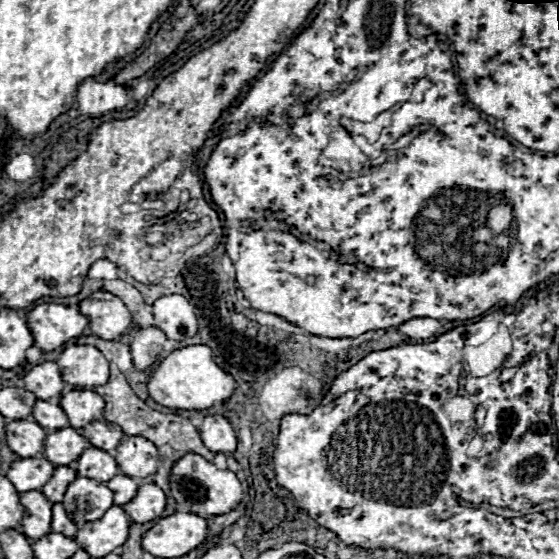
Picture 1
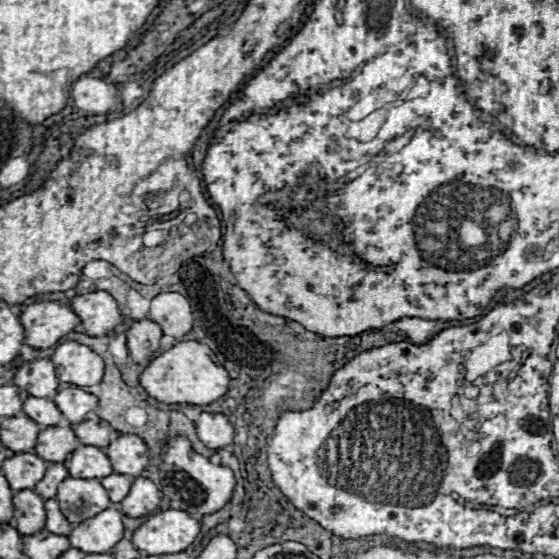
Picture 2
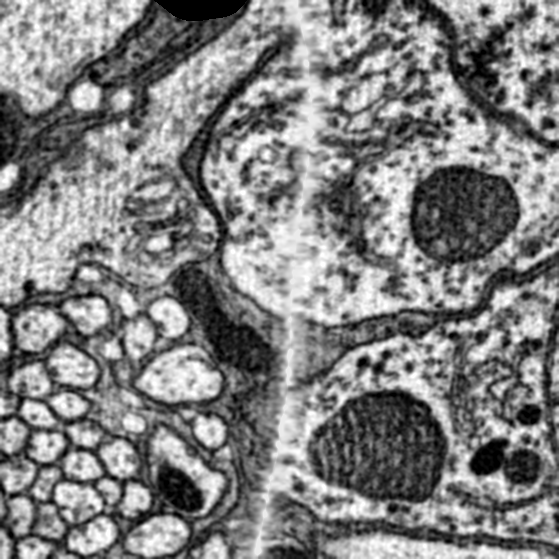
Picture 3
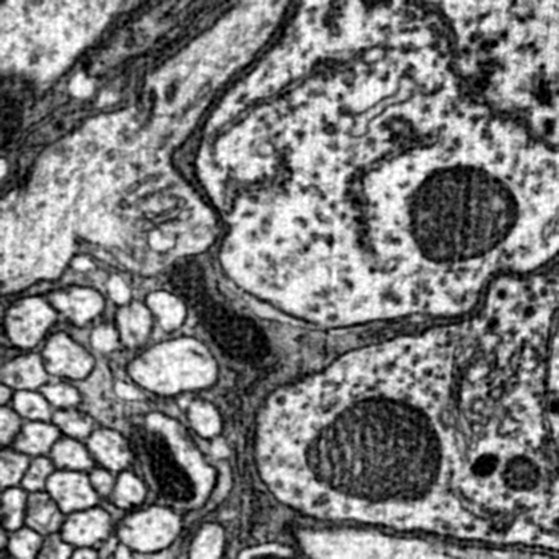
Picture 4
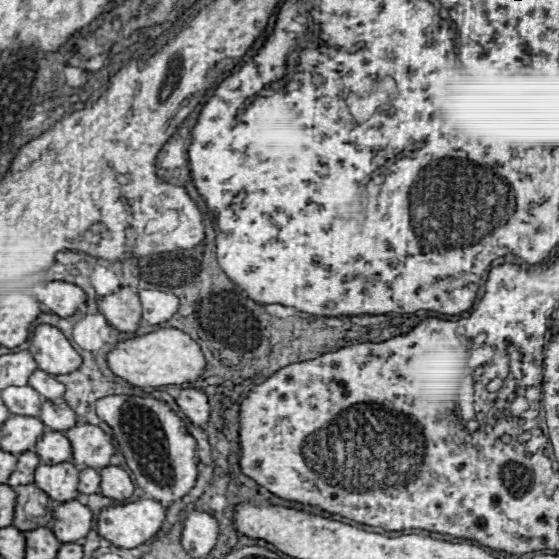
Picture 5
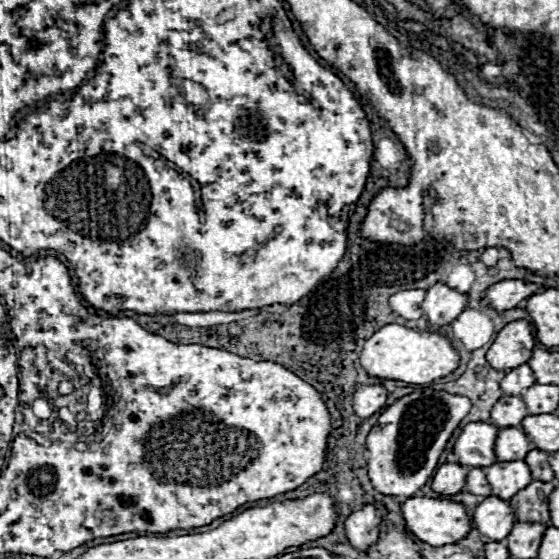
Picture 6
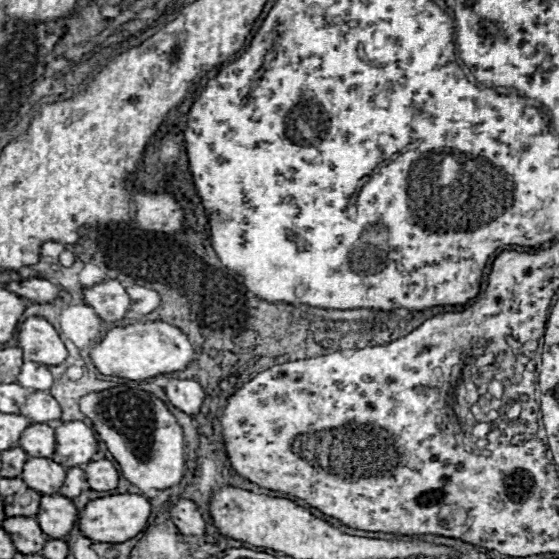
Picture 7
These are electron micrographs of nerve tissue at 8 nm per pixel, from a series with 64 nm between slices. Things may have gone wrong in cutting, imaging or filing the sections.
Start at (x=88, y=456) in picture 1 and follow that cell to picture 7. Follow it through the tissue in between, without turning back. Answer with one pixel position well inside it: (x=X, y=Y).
(x=40, y=441)

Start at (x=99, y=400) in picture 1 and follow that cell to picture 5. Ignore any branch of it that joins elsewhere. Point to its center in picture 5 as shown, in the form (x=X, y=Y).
(x=46, y=384)

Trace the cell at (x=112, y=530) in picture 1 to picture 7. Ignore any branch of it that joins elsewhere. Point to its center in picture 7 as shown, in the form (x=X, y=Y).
(x=58, y=517)

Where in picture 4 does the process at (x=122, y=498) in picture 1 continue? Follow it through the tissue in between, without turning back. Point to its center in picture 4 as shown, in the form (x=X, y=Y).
(x=104, y=481)

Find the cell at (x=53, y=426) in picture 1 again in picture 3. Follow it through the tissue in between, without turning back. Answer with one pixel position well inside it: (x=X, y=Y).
(x=38, y=415)

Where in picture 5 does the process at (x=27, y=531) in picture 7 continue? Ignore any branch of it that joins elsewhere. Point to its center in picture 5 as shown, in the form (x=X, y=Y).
(x=42, y=549)

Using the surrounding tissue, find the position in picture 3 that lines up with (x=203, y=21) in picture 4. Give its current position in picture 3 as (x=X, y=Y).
(x=203, y=27)

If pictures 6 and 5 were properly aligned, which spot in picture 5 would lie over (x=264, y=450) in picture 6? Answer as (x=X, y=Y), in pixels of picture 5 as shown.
(x=294, y=450)

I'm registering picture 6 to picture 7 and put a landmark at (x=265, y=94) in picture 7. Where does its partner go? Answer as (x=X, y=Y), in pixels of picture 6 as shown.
(x=293, y=94)

